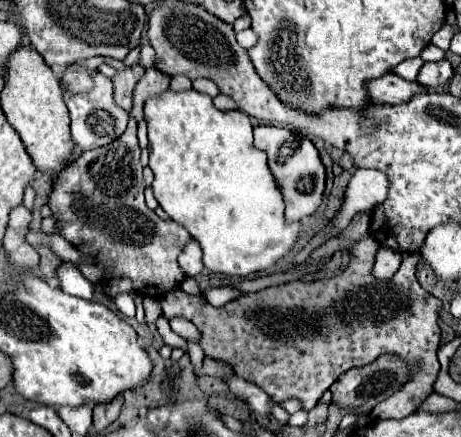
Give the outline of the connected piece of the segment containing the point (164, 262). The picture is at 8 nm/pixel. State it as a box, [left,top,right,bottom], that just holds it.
[49,118,191,298]

